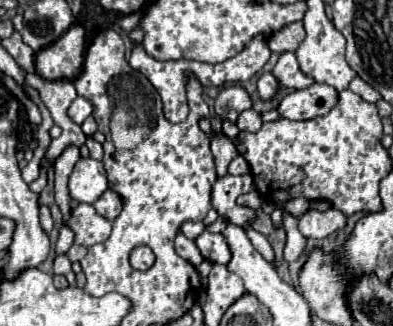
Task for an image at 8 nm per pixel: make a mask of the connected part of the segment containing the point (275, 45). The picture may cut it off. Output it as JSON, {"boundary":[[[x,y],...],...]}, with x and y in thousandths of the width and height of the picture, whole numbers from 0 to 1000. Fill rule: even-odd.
{"boundary":[[[748,67],[748,74],[728,74],[728,86],[697,98],[697,110],[687,110],[687,153],[692,160],[733,160],[733,153],[753,153],[758,135],[774,123],[779,98],[774,98],[774,74],[768,67]]]}

